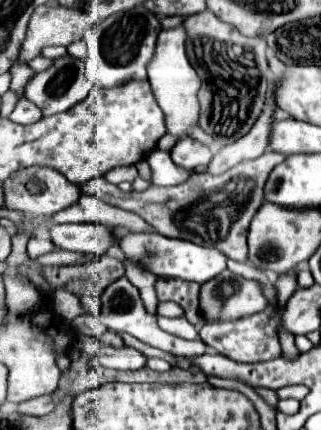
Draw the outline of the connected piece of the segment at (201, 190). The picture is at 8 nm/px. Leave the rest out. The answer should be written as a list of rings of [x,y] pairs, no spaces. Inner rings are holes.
[[[268,150],[254,160],[236,164],[234,168],[226,170],[220,176],[214,176],[210,172],[192,174],[186,182],[182,182],[178,186],[170,186],[170,188],[150,186],[144,192],[122,192],[118,186],[106,182],[104,178],[94,178],[82,186],[82,192],[98,196],[100,200],[104,200],[112,206],[118,206],[122,210],[136,212],[150,226],[154,226],[154,230],[158,230],[162,236],[184,238],[184,240],[190,240],[200,246],[216,248],[232,260],[246,262],[248,260],[246,234],[248,234],[252,216],[262,206],[260,194],[262,194],[266,176],[284,158],[286,158],[284,154]]]

